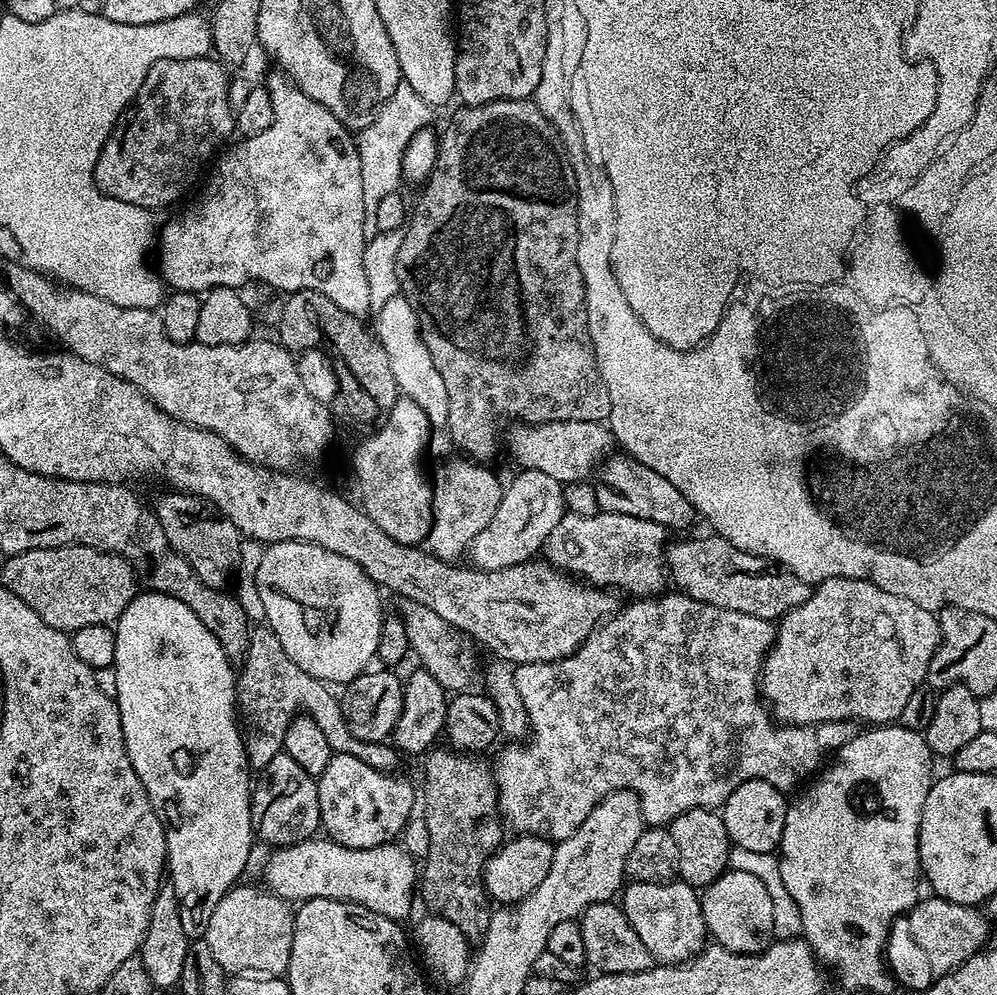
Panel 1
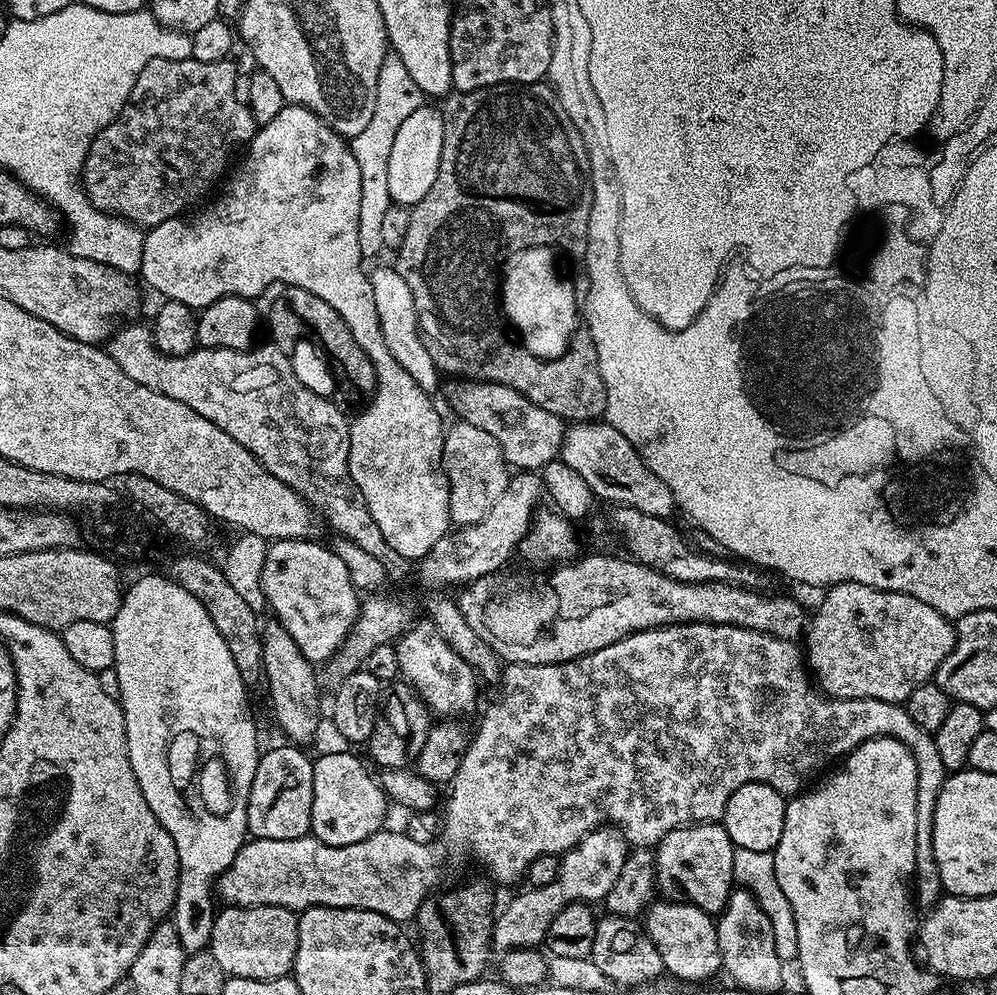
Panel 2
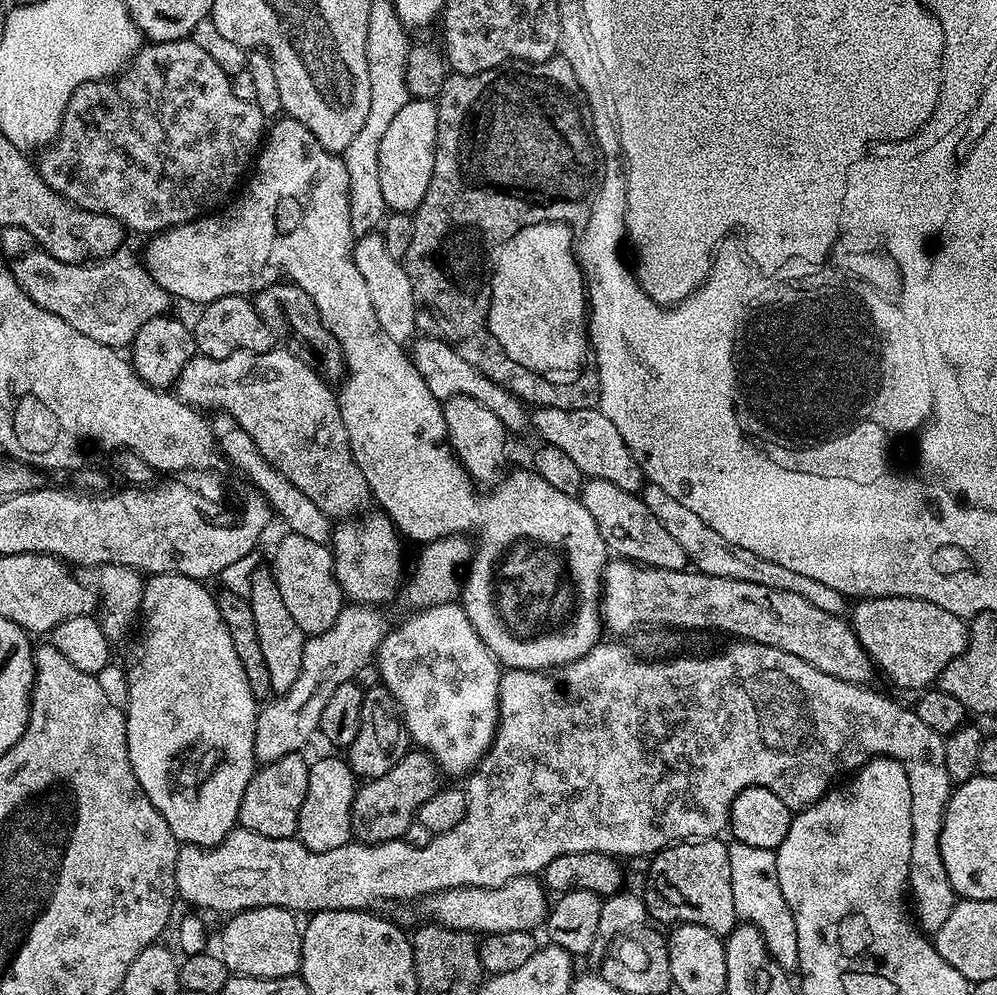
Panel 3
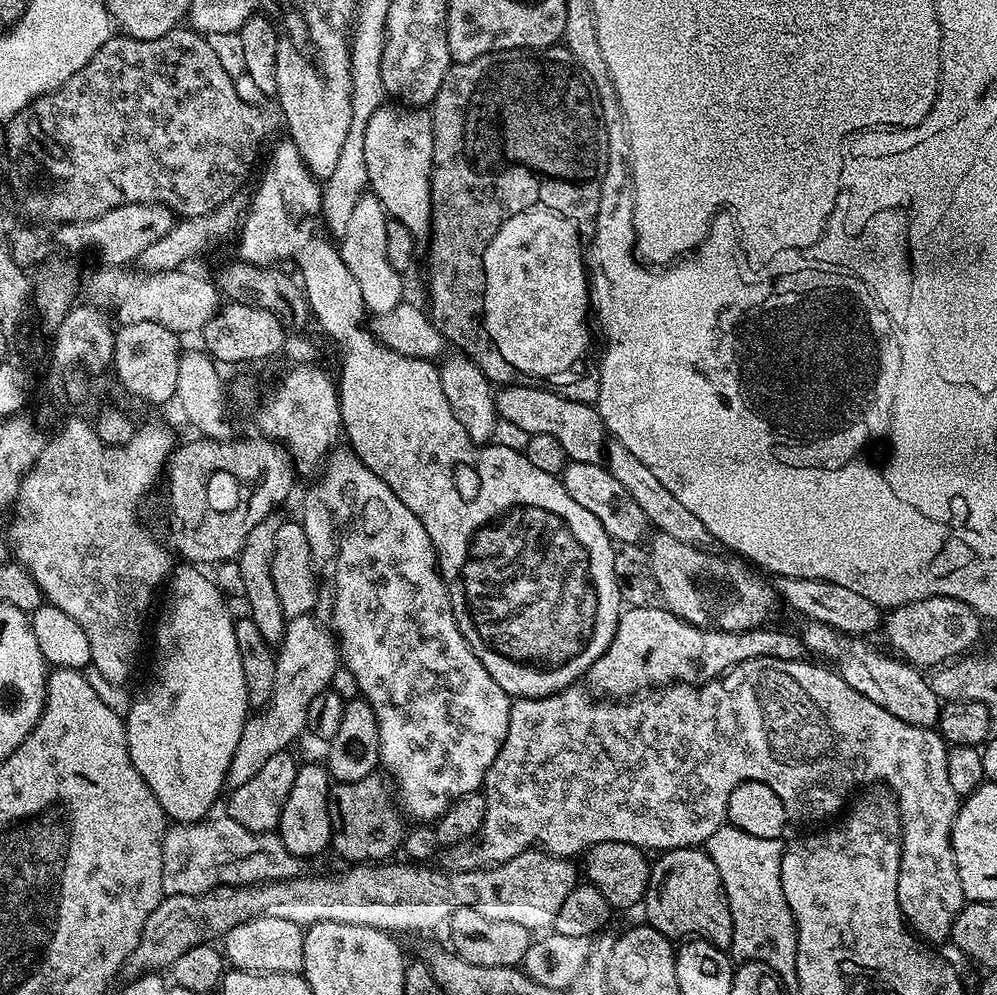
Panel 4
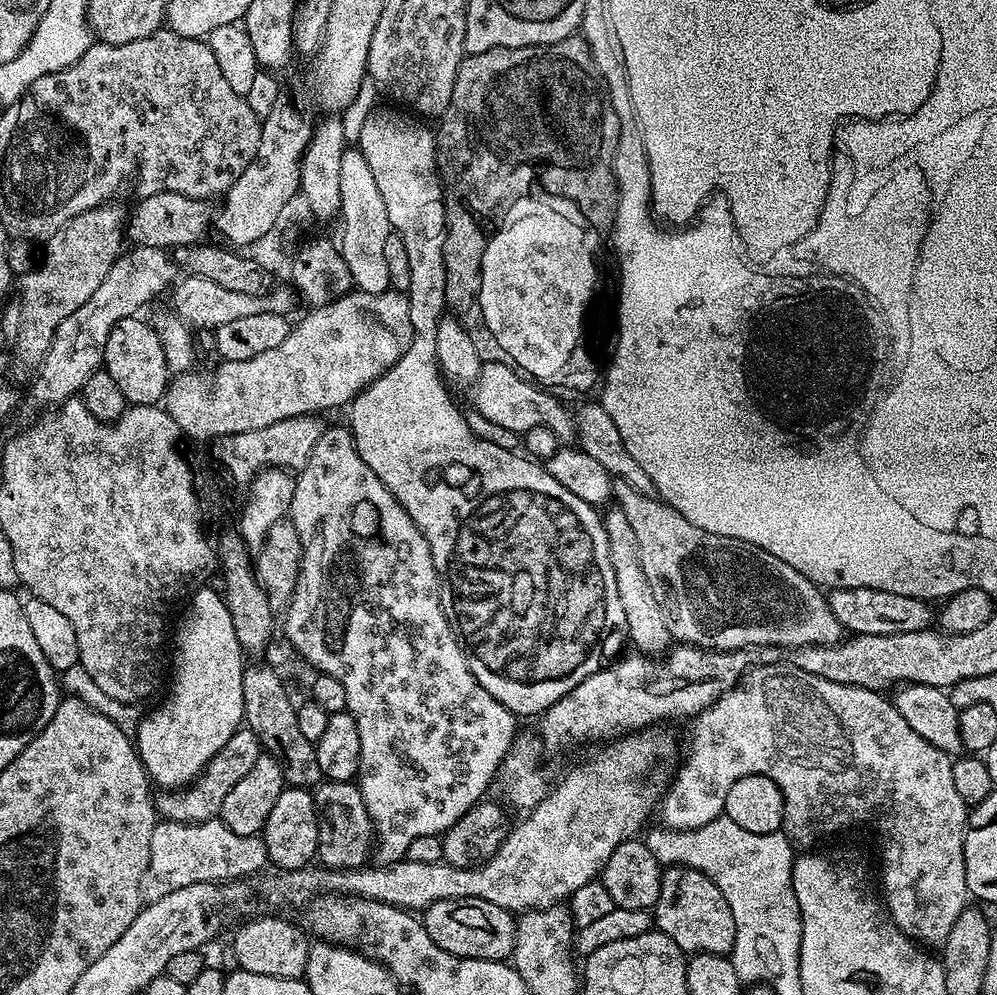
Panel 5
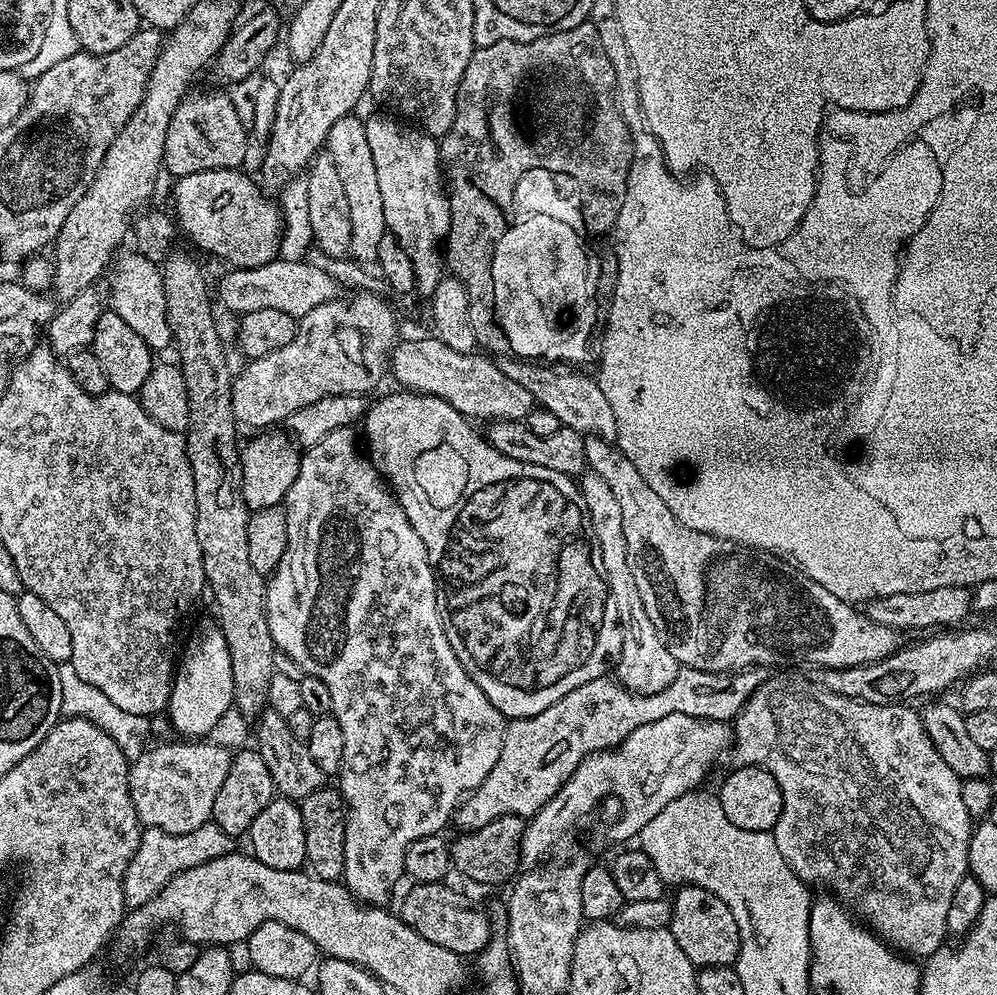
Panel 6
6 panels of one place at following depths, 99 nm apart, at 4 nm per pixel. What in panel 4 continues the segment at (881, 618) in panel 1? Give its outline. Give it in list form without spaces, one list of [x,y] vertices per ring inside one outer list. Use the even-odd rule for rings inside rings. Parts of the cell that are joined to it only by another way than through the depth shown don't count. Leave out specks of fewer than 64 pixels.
[[[931,596],[891,609],[883,621],[882,632],[888,635],[888,644],[893,648],[889,649],[899,659],[906,660],[921,670],[932,670],[975,649],[976,639],[980,636],[980,624],[981,616],[970,606],[966,606],[964,600]]]

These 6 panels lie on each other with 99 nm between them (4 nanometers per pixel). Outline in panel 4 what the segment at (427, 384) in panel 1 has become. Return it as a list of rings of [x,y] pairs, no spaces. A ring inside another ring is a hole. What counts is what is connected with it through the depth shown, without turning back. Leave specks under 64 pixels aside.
[[[365,194],[354,206],[354,214],[350,214],[350,222],[346,222],[346,230],[338,240],[342,262],[346,262],[346,270],[354,274],[365,309],[373,317],[390,314],[390,310],[405,299],[405,277],[396,272],[394,266],[390,266],[390,258],[386,258],[386,226],[389,219],[379,198]]]

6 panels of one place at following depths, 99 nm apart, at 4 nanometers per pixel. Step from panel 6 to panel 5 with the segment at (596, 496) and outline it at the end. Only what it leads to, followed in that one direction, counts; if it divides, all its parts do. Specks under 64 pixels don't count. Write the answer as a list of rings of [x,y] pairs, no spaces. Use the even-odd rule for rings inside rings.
[[[619,506],[609,507],[608,510],[608,513],[606,511],[603,513],[602,519],[610,550],[610,566],[614,570],[614,578],[618,582],[618,598],[622,598],[622,610],[626,610],[627,639],[631,643],[633,640],[640,647],[637,649],[643,650],[645,653],[663,653],[669,647],[670,637],[664,625],[662,610],[658,610],[658,601],[654,598],[654,590],[650,590],[650,582],[646,582],[646,573],[642,570],[642,562],[638,558],[638,538],[635,537],[634,529],[630,527],[626,514]]]

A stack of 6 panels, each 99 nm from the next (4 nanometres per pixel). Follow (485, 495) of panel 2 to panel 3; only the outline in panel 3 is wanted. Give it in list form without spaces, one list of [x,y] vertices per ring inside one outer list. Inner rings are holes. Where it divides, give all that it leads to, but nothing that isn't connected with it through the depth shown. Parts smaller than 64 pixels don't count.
[[[452,396],[443,401],[442,407],[448,431],[448,442],[457,460],[477,485],[495,485],[501,479],[500,467],[504,464],[504,436],[506,436],[504,424],[497,414],[472,397]]]

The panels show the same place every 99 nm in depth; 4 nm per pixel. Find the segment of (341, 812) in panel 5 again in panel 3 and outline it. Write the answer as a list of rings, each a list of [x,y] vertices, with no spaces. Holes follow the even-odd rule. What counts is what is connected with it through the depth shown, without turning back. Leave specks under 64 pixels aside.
[[[408,750],[386,774],[361,783],[352,803],[352,835],[361,844],[384,844],[387,840],[399,840],[407,827],[416,819],[416,812],[441,787],[442,773],[435,760],[423,750]]]

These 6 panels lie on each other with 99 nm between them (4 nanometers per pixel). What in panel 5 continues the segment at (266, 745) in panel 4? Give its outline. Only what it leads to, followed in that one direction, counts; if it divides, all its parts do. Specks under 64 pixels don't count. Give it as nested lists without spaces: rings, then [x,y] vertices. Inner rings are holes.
[[[242,726],[230,738],[230,742],[226,742],[226,746],[222,746],[218,755],[209,761],[208,765],[204,767],[204,771],[191,784],[183,790],[161,791],[155,797],[157,813],[163,819],[177,820],[183,824],[201,824],[207,820],[217,819],[222,810],[222,801],[225,800],[226,794],[230,794],[230,789],[249,770],[253,769],[254,762],[258,762],[260,755],[262,755],[260,739],[247,726]]]

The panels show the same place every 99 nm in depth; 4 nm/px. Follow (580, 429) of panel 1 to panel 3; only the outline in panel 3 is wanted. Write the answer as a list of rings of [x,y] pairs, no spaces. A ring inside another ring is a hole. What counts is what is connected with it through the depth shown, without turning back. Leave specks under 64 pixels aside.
[[[421,335],[411,341],[410,355],[412,365],[418,370],[418,374],[422,374],[426,386],[432,388],[432,393],[435,394],[437,400],[443,402],[452,396],[472,397],[475,401],[481,402],[482,406],[486,406],[488,410],[497,414],[507,431],[520,432],[529,427],[530,416],[524,402],[510,394],[504,387],[489,380],[488,376],[470,365],[470,362],[466,362],[446,342],[435,340],[433,336]]]

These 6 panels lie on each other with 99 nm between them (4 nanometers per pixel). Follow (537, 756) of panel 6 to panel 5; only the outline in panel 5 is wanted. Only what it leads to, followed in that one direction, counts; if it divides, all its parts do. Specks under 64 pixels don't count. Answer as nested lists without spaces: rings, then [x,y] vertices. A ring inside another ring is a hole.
[[[680,644],[679,646],[669,647],[663,658],[652,659],[644,654],[636,655],[640,656],[628,656],[625,660],[618,661],[617,664],[609,663],[599,672],[590,674],[590,678],[578,682],[578,686],[574,686],[574,690],[570,690],[558,702],[551,704],[548,711],[543,713],[538,720],[541,738],[550,747],[556,748],[559,744],[580,744],[584,739],[604,740],[607,736],[626,732],[630,728],[642,730],[647,726],[655,725],[652,724],[655,720],[668,720],[671,716],[695,718],[698,713],[706,710],[718,698],[722,698],[722,694],[726,694],[734,688],[740,679],[746,675],[749,668],[778,664],[782,660],[781,649],[772,644],[770,646],[758,646],[757,648],[739,648],[729,652],[712,652],[708,648],[696,648],[692,644]]]

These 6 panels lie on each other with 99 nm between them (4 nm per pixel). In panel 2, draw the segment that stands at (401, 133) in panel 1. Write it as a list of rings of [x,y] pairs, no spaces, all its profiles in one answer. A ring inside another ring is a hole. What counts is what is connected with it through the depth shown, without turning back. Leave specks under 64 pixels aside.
[[[389,54],[378,70],[378,94],[374,102],[374,114],[362,134],[351,137],[350,147],[354,162],[358,162],[360,175],[360,209],[358,210],[358,246],[361,257],[376,256],[382,252],[382,217],[393,201],[389,191],[389,159],[393,149],[394,138],[401,129],[402,122],[409,118],[414,110],[426,104],[426,97],[414,78],[410,78],[402,58]]]

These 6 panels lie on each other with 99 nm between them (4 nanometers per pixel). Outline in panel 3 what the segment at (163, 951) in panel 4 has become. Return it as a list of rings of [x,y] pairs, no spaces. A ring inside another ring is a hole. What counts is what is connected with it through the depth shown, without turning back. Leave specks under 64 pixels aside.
[[[535,875],[519,876],[497,888],[451,888],[445,892],[433,892],[422,900],[424,912],[429,921],[447,928],[458,928],[473,934],[493,934],[508,931],[532,932],[545,923],[550,907],[550,896],[543,883]]]

